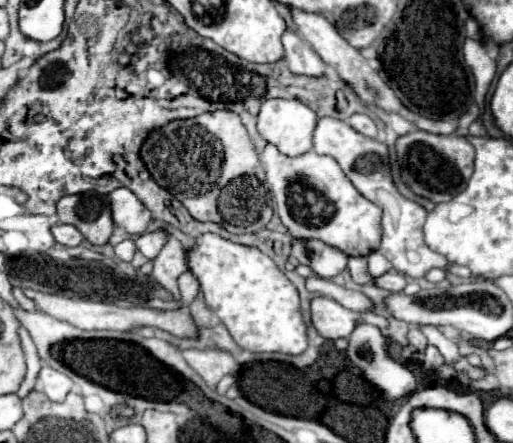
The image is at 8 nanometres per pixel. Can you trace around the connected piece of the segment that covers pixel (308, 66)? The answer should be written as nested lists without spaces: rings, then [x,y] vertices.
[[[286,31],[282,43],[284,43],[284,61],[294,75],[322,77],[326,73],[324,61],[314,53],[314,49],[300,35]]]

